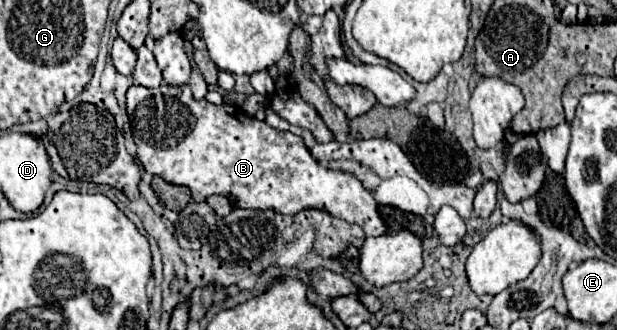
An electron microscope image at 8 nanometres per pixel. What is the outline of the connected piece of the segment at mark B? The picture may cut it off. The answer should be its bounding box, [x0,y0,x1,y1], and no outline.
[126,86,388,236]

